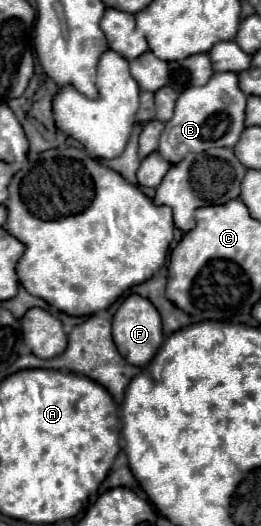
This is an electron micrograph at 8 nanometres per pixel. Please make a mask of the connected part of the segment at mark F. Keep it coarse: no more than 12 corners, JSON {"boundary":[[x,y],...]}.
{"boundary":[[129,294],[113,340],[129,364],[145,366],[163,342],[157,308]]}

